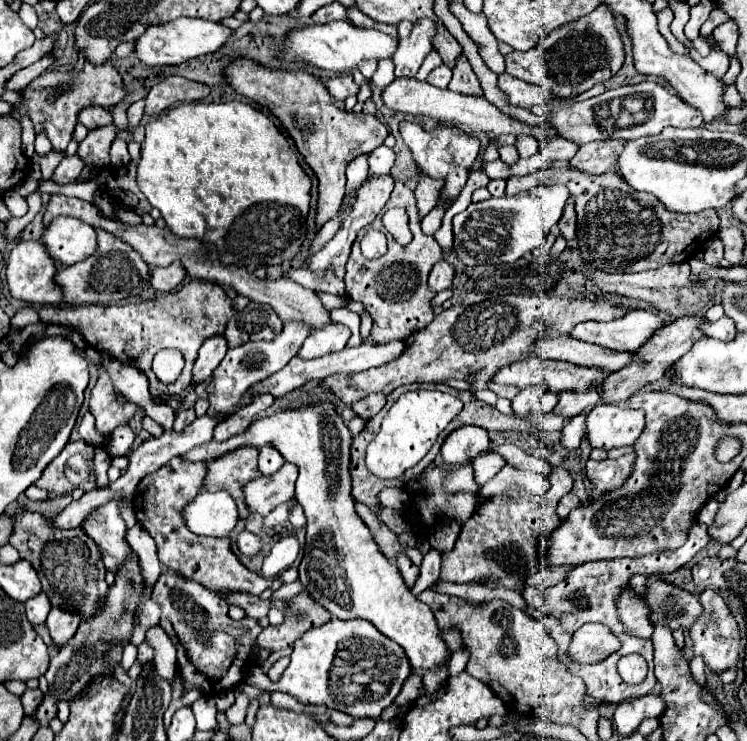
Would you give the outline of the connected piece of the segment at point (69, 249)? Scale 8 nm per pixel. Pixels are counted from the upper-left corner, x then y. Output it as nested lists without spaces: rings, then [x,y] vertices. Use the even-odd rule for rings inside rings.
[[[58,218],[44,230],[42,240],[54,260],[72,266],[96,250],[96,230],[78,218]]]

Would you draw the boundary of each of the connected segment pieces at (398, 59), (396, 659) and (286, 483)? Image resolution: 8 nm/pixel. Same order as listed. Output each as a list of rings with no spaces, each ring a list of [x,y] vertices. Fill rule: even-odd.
[[[416,20],[408,38],[400,40],[400,48],[394,54],[396,76],[416,76],[424,58],[434,50],[432,40],[436,38],[438,24],[434,20]]]
[[[332,618],[328,624],[312,628],[300,640],[296,640],[290,666],[284,670],[278,682],[271,682],[260,666],[252,664],[246,671],[244,683],[269,692],[290,694],[302,704],[340,710],[352,718],[378,718],[380,712],[400,694],[400,688],[410,672],[412,668],[404,656],[404,650],[384,634],[376,632],[374,624],[368,624],[368,620],[360,618]]]
[[[286,462],[276,474],[260,476],[246,484],[244,496],[250,512],[258,512],[262,516],[270,514],[278,504],[294,498],[294,484],[298,478],[298,468]]]

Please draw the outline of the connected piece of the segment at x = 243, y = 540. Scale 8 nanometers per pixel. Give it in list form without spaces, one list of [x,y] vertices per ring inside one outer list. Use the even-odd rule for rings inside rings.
[[[244,530],[244,532],[238,534],[238,550],[244,556],[254,558],[254,556],[258,556],[262,552],[262,548],[264,548],[264,540],[258,534],[252,534],[248,530]]]

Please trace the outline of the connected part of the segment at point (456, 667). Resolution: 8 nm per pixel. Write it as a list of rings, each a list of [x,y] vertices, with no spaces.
[[[462,646],[460,650],[456,650],[452,656],[450,656],[450,664],[448,664],[448,670],[450,670],[450,676],[454,674],[460,674],[468,664],[468,646]]]

